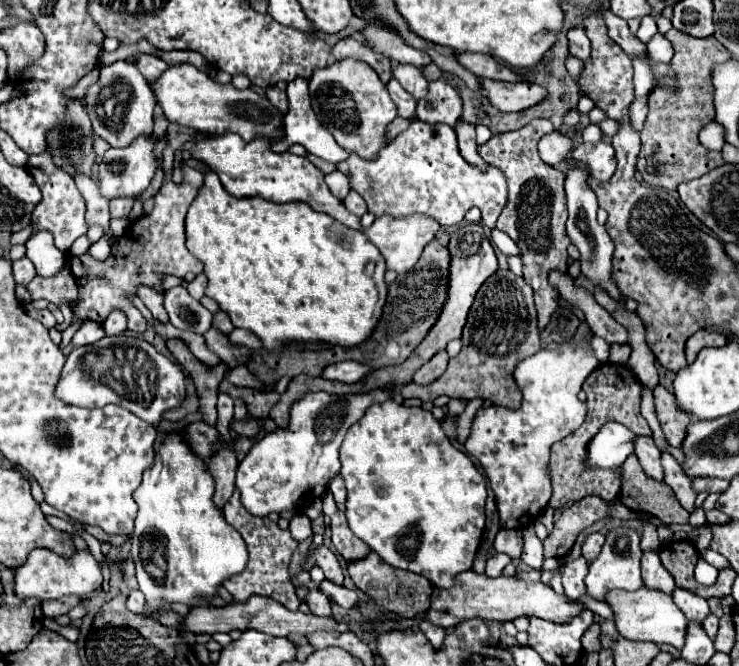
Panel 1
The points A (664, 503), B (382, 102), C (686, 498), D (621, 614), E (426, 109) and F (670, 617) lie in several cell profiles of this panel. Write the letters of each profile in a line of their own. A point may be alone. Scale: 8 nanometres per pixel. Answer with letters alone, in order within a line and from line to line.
A
B
C
D F
E

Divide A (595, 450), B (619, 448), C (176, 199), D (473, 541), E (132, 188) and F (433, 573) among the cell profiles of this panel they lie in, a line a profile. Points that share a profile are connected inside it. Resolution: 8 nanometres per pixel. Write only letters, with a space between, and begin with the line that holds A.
A B
C
D F
E

